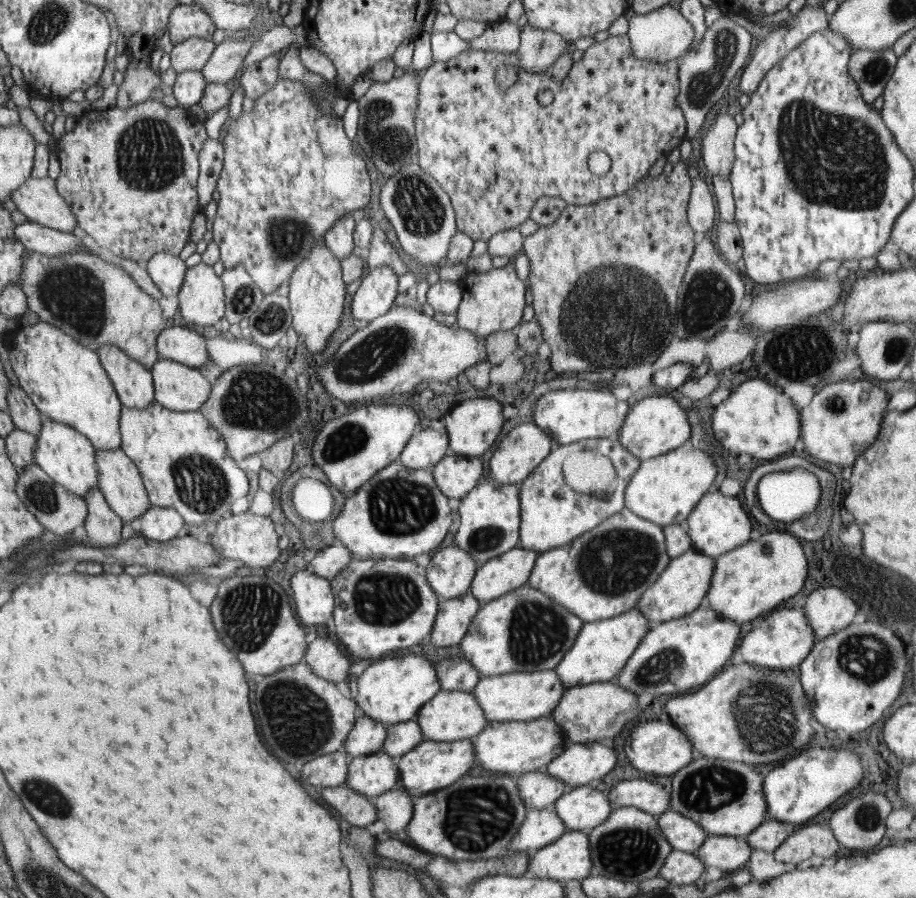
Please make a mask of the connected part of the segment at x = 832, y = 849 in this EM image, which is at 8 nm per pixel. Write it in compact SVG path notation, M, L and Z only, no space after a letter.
M814 824L794 830L773 854L777 861L798 865L812 856L830 858L838 849L839 842L833 830L828 826Z

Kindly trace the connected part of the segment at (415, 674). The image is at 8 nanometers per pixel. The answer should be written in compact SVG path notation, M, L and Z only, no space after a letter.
M408 654L406 658L386 658L374 662L357 680L356 700L366 716L381 721L386 726L416 719L422 707L440 690L436 672L422 656Z

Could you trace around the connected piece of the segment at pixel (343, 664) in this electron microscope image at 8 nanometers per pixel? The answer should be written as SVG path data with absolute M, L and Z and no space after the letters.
M318 638L309 644L306 651L306 665L324 680L334 683L344 681L350 672L350 660L338 650L338 646L326 638Z

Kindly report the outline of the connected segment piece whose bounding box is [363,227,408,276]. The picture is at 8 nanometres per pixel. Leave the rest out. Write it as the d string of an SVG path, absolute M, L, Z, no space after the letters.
M379 227L373 229L373 240L363 257L367 269L389 266L398 276L408 272L408 267L402 263L395 249L386 239L386 233Z

